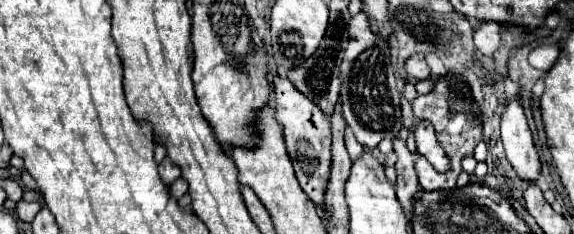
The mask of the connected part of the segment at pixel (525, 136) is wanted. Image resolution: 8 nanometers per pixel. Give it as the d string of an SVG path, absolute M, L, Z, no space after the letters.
M518 99L506 105L502 115L502 143L516 175L526 183L536 183L542 165Z

